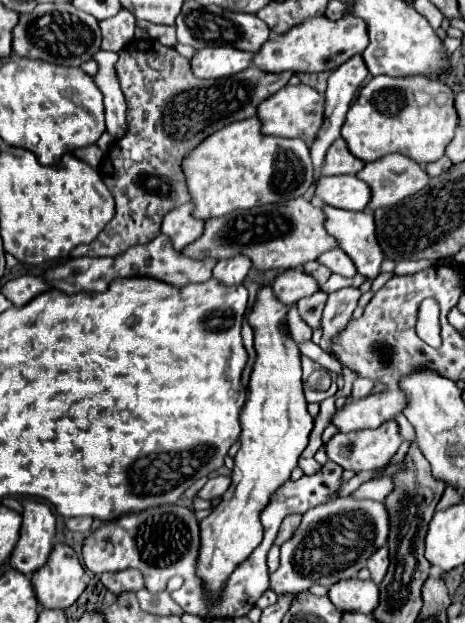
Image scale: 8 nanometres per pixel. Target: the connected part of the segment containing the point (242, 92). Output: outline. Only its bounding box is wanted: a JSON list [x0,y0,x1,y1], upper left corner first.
[70,40,292,258]

